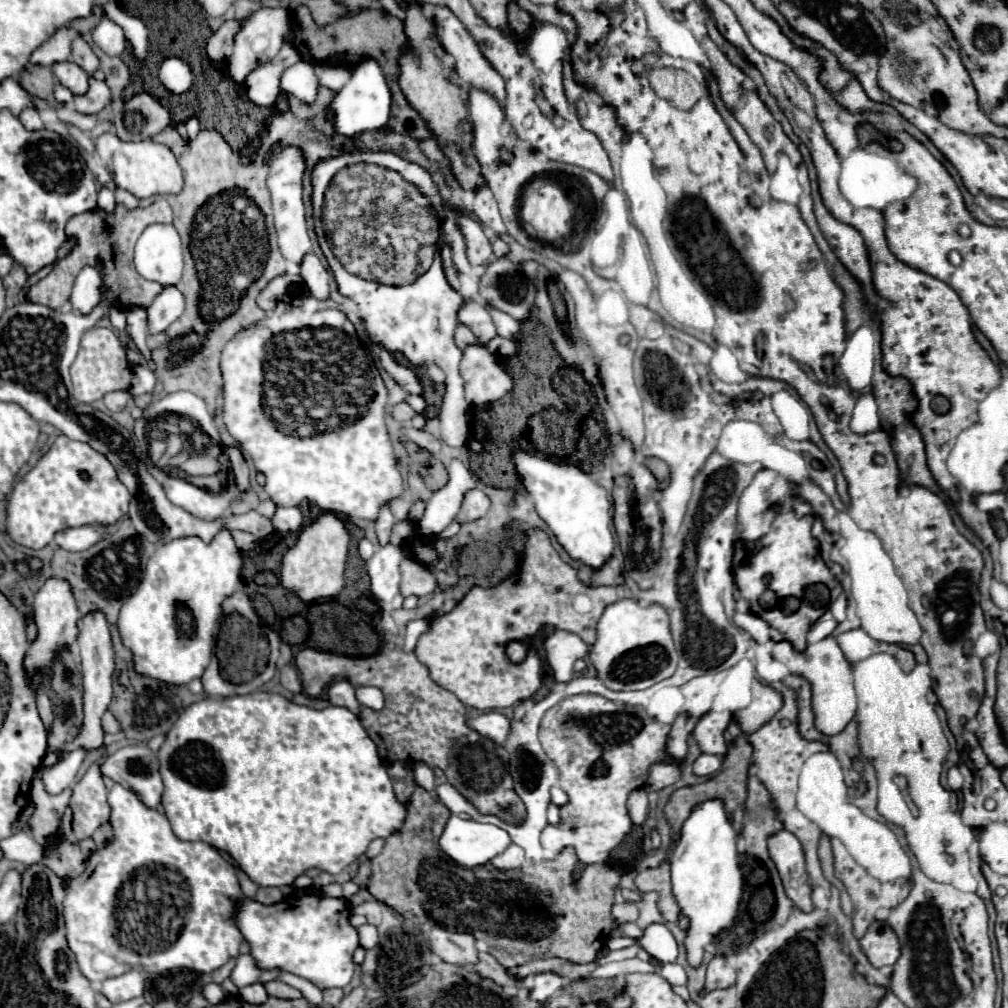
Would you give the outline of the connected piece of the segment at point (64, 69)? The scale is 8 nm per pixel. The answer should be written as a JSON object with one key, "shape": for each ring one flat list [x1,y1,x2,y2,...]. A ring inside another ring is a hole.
{"shape":[[64,61,64,63,54,63,52,65,52,73,54,77,68,87,74,95,82,95,88,89,88,73,84,69,80,69,78,65,74,65,72,61]]}

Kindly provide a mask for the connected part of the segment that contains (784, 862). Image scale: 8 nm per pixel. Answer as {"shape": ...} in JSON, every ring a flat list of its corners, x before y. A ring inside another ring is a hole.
{"shape":[[782,829,768,837,768,851,782,877,786,895,792,899,792,903,800,911,810,913,814,909,812,887,808,885,808,875,804,867,804,851,800,841,790,831]]}

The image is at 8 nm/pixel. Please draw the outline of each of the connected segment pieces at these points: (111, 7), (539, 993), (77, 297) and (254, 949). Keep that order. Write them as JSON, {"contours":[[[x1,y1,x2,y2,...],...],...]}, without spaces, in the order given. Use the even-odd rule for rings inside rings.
{"contours":[[[106,1,102,3,102,11,106,13,108,19,112,19,114,23,118,23,124,33,126,33,126,39,130,41,130,45,134,47,134,55,138,59,144,59,146,55,146,47,148,47,148,31,144,27,144,23,136,17,130,17,126,15,124,11,118,9,118,5,114,1]],[[540,973,532,979,530,999,538,1003,546,1003,554,993,558,993,564,987,564,977,556,973]],[[84,267,78,273,72,295,70,295,72,309,82,315,88,315,100,303,100,285,102,285,102,279,100,279,98,269]],[[304,889,292,903,262,905,242,897,234,907,232,921,250,945,250,955,258,969,280,969,294,973,318,989,346,987,356,971,352,955,360,945,358,929,350,925,352,909,348,901,324,897,316,889]]]}

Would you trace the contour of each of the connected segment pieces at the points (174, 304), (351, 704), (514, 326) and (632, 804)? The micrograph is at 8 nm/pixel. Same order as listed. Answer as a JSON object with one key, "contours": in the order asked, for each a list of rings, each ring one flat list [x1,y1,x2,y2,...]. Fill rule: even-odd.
{"contours":[[[164,287,164,291,154,299,148,309,148,331,152,335,162,333,174,323,184,311,184,297,176,287]],[[334,681,328,687,328,701,330,701,330,705,346,707,356,715,360,713,360,703,354,695,354,685,350,685,348,681]],[[488,307,488,311,494,313,494,323,502,323,502,337,512,339,512,337,518,333,520,323,518,323,516,319,512,319,508,313,502,313,502,311,498,311,498,309,490,309,490,307]],[[638,787,628,797,628,813,634,825,642,825,648,815,648,793,644,787]]]}

